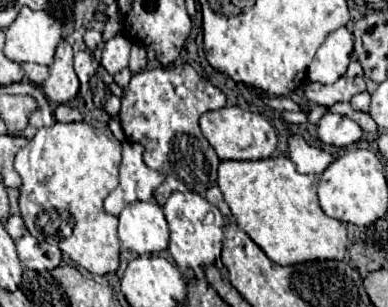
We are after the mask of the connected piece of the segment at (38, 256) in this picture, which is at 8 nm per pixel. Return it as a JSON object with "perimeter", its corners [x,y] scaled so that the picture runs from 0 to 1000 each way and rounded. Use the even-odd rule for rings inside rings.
{"perimeter":[[[64,765],[44,785],[44,824],[54,857],[85,883],[131,883],[157,863],[157,818],[147,798],[131,798],[85,765]]]}

